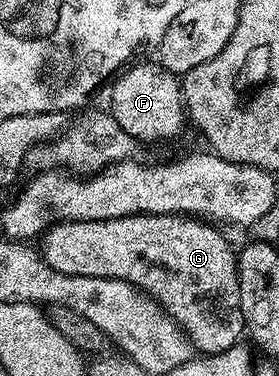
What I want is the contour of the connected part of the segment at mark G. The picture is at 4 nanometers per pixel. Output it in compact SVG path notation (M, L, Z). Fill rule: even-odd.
M129 214L103 222L57 221L45 231L40 253L56 272L132 283L161 304L203 356L232 348L244 334L238 255L217 229L221 230L209 221L180 214Z

